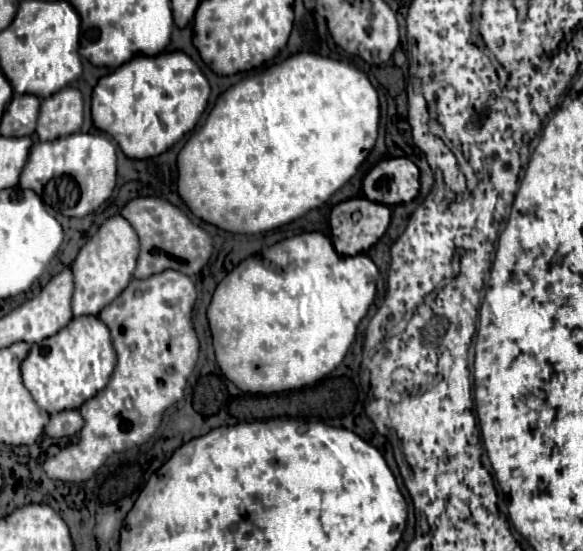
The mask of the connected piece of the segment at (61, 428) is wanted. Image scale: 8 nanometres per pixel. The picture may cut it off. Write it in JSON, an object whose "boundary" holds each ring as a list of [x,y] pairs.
{"boundary":[[[60,411],[58,415],[50,415],[50,421],[44,427],[44,433],[48,437],[60,439],[60,437],[68,437],[74,435],[82,429],[84,419],[78,411]]]}

